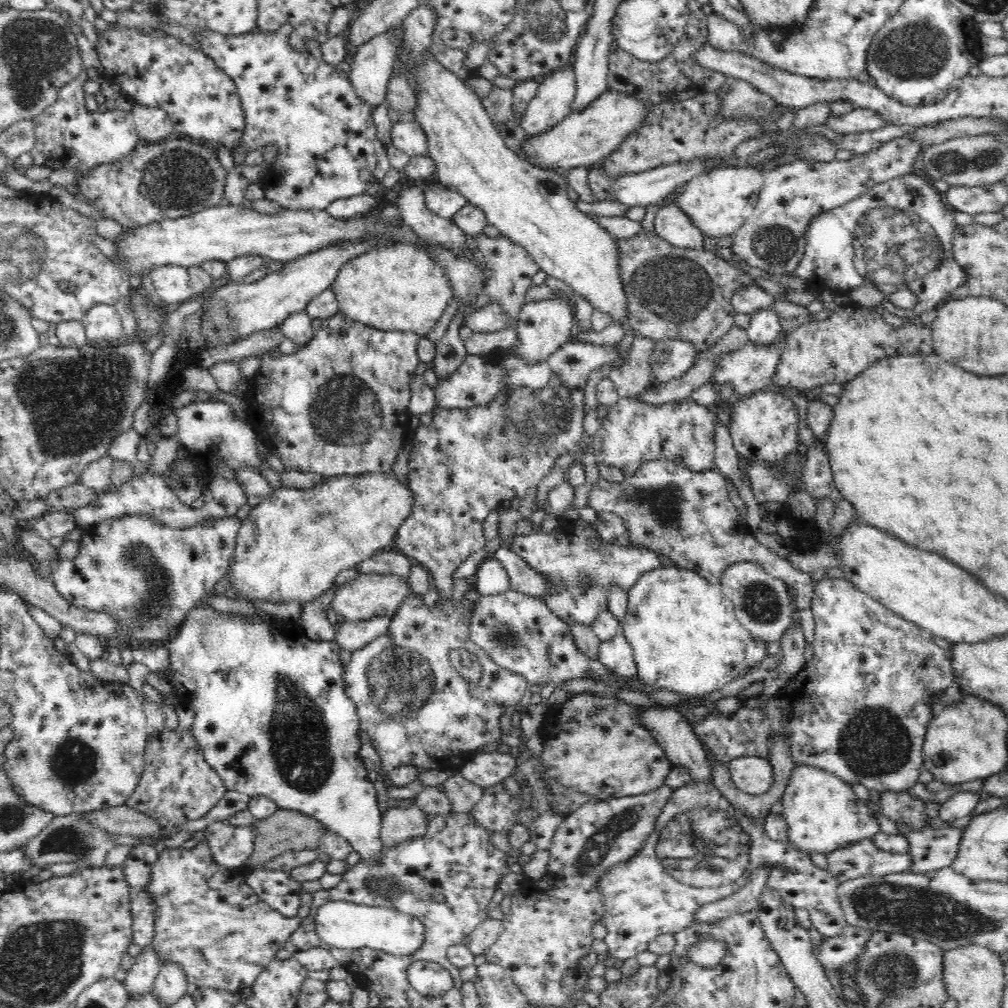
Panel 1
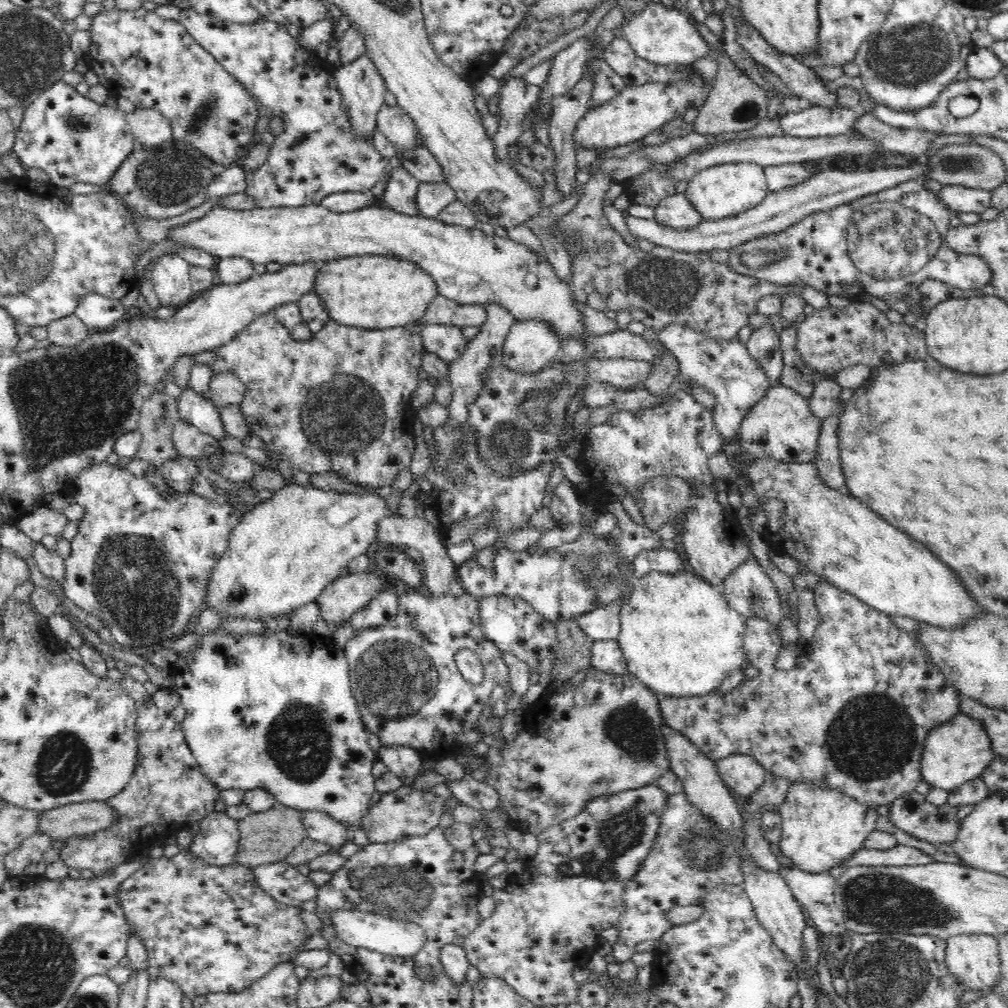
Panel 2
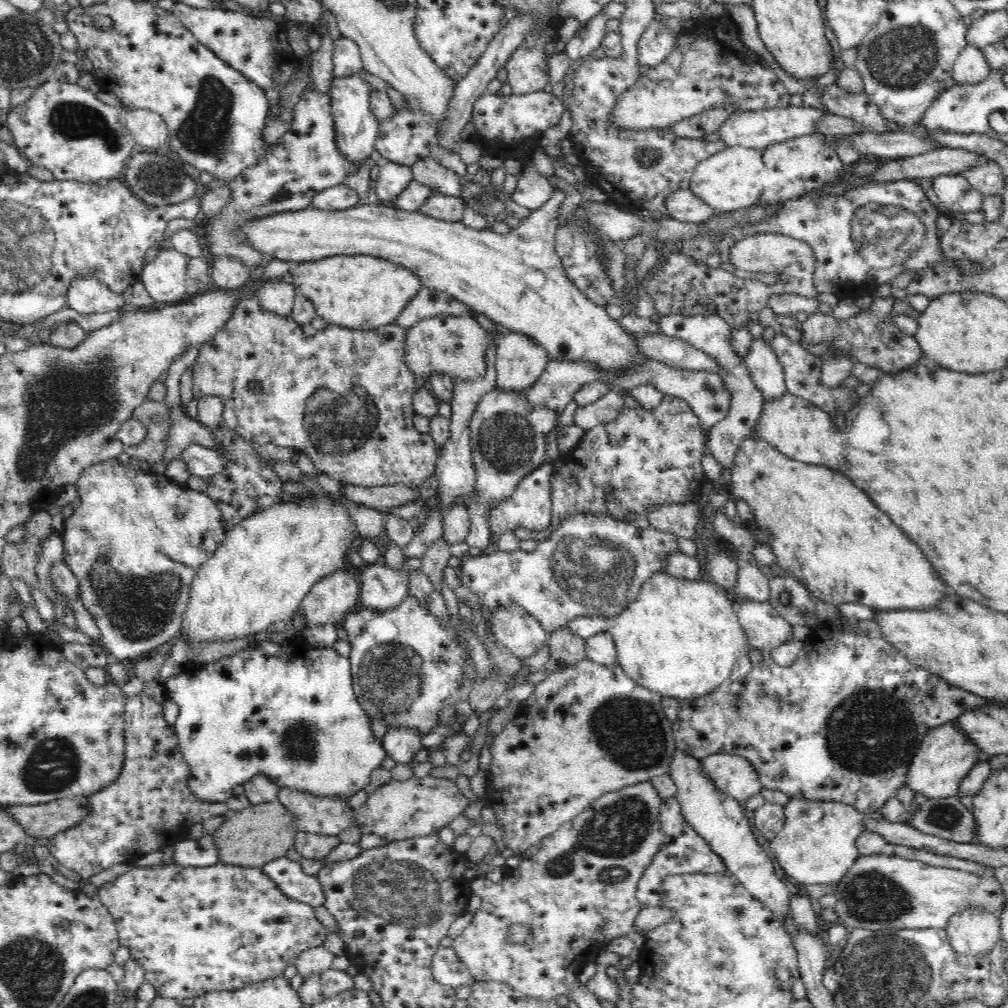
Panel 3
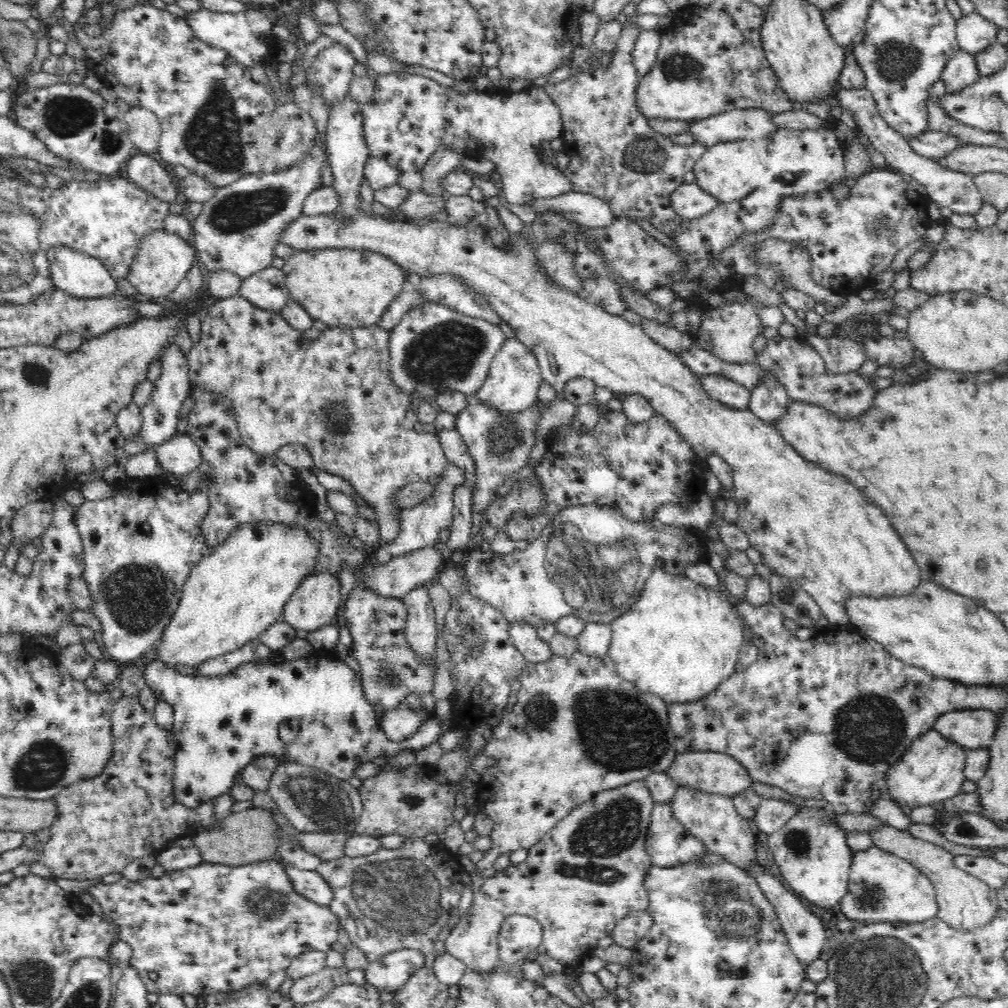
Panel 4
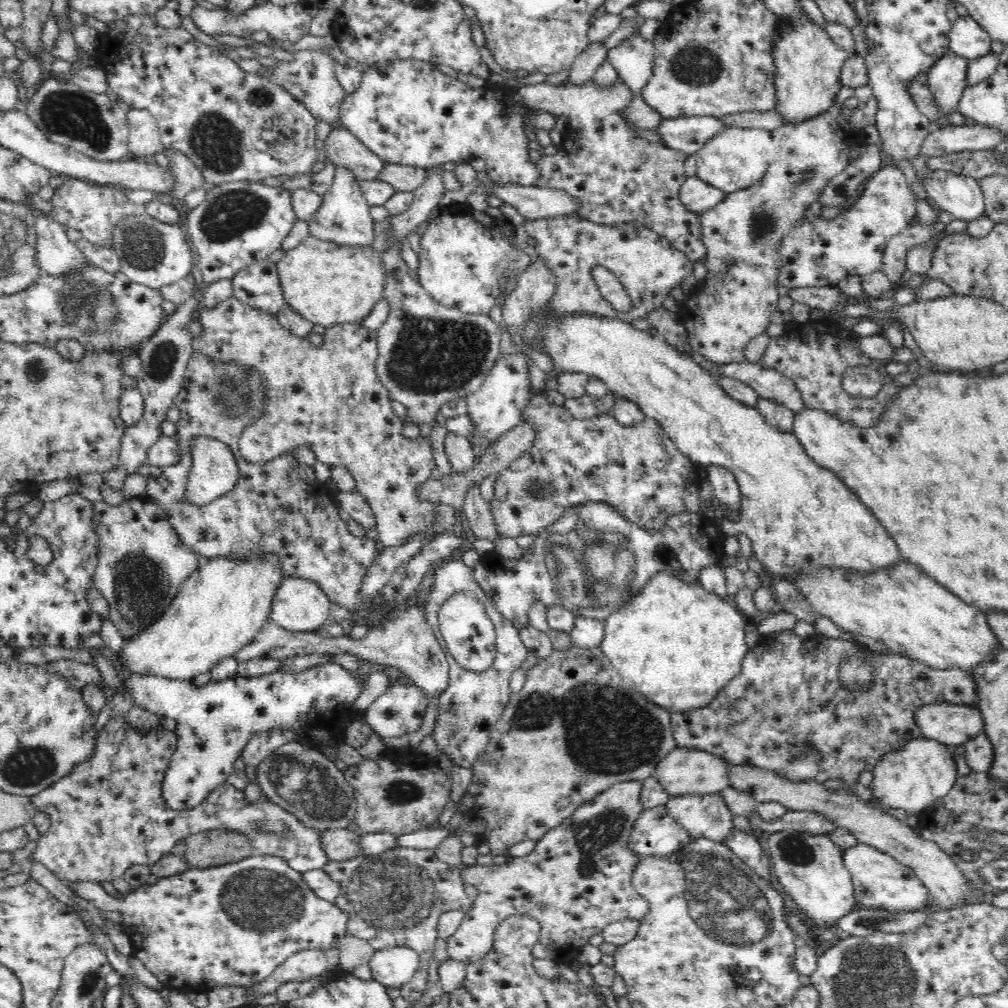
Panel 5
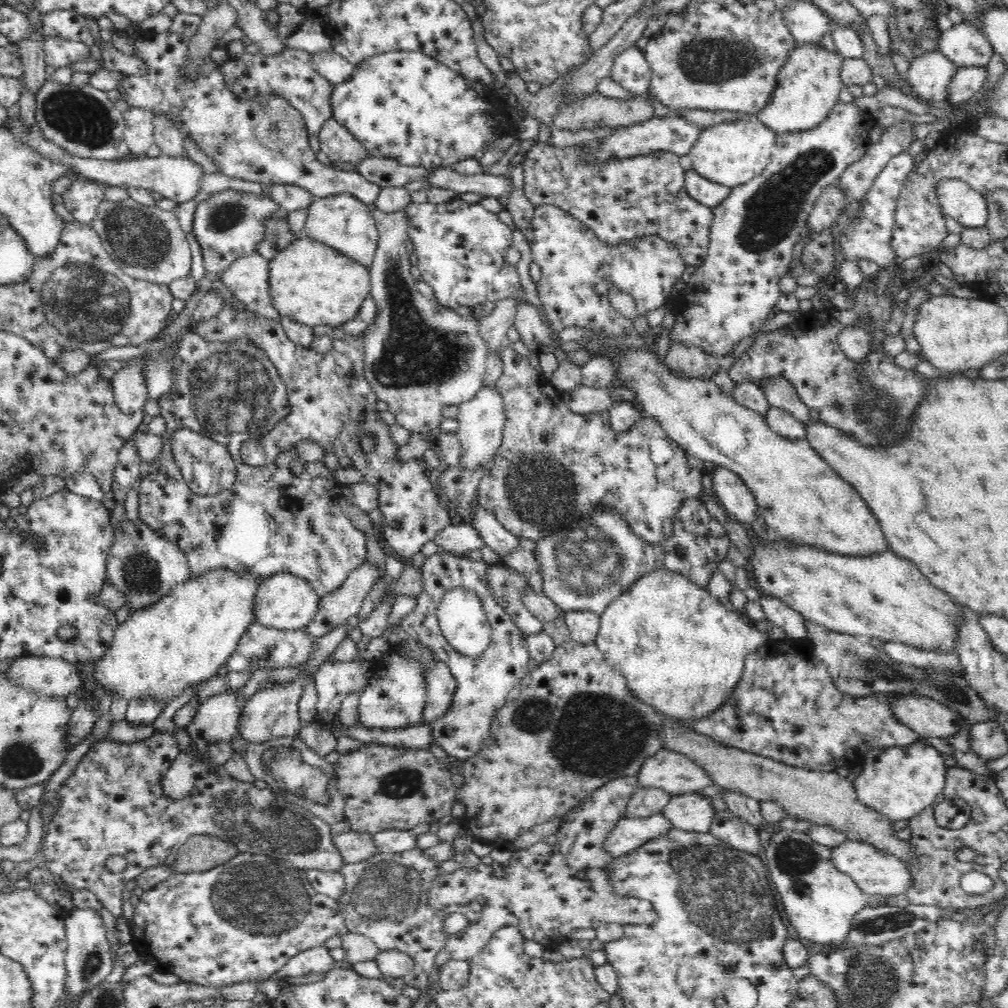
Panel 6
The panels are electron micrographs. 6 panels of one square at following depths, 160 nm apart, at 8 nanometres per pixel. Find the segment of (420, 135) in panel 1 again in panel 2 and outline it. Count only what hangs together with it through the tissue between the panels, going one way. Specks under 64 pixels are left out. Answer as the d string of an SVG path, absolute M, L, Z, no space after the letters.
M383 104L377 112L377 128L387 137L396 150L409 152L416 143L415 122L412 117L400 106Z

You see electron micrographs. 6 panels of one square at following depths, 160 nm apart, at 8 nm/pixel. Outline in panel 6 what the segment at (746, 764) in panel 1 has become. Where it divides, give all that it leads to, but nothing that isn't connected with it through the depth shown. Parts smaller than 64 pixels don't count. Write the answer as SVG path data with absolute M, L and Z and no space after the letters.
M662 748L643 761L635 776L642 788L659 788L671 795L681 795L712 784L702 768L678 752Z

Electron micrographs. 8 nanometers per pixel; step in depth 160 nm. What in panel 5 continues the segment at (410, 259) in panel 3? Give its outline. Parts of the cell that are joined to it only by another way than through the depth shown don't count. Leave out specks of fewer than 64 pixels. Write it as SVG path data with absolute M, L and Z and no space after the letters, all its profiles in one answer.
M589 314L572 316L564 322L554 322L544 327L544 354L550 355L555 370L560 373L584 372L600 377L610 391L634 402L645 417L656 420L675 447L692 462L698 466L722 466L734 473L743 502L739 514L733 516L730 526L725 527L723 533L726 536L746 534L753 555L768 571L788 576L794 571L837 566L870 573L891 568L900 559L898 547L878 519L834 471L816 464L810 458L794 433L779 431L766 422L765 416L756 407L747 407L730 397L709 371L691 357L674 350L659 335L636 329L632 323Z

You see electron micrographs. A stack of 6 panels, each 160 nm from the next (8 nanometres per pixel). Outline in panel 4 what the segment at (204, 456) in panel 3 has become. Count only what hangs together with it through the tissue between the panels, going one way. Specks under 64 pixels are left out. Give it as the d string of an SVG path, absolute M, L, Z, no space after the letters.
M176 434L155 448L155 455L162 470L181 475L194 471L199 465L199 450L186 434Z

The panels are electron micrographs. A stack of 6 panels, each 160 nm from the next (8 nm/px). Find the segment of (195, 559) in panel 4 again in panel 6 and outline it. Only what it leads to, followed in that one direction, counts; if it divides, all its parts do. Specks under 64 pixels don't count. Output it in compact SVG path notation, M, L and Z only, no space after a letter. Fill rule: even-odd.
M190 429L175 430L171 436L171 451L184 481L197 495L214 496L234 484L236 465L230 453L223 444L210 440L210 437ZM140 518L135 522L124 520L122 524L114 526L117 536L107 561L108 584L116 586L126 594L131 611L158 602L175 586L186 584L191 578L186 555L173 542L156 536Z

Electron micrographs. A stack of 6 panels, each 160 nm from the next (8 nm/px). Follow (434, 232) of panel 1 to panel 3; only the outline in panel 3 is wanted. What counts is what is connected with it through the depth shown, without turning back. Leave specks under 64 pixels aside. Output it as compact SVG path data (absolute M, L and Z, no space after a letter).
M390 163L384 164L378 172L375 194L379 197L381 204L387 204L413 178L411 167L402 166L401 164Z

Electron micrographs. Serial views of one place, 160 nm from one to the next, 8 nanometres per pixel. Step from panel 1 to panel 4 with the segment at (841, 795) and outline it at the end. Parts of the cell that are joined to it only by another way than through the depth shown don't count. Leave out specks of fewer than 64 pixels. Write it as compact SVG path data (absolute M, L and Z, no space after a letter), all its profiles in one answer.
M798 807L798 812L784 828L767 836L767 846L772 852L781 878L796 896L820 908L834 908L848 892L852 849L845 841L845 830L829 824L830 808Z

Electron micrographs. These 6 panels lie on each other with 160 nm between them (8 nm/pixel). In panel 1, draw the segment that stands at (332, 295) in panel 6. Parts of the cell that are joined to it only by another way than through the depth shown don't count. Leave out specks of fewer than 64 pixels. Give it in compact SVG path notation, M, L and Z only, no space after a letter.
M413 244L368 249L347 260L330 286L338 303L338 313L354 323L389 331L425 334L443 315L452 298L443 270Z

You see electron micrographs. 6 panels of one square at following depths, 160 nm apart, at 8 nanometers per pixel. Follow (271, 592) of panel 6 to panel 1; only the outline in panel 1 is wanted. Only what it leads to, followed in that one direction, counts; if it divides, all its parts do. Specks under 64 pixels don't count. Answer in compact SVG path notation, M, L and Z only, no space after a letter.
M360 573L354 580L334 587L330 606L338 614L340 622L368 620L371 616L381 614L392 617L405 596L410 594L408 578L398 578L390 573Z

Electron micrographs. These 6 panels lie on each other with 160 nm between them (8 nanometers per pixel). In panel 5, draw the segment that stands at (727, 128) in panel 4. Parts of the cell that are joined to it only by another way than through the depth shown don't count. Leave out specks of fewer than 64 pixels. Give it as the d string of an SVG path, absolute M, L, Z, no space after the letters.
M679 116L662 119L654 132L660 136L662 147L689 157L723 128L714 116Z

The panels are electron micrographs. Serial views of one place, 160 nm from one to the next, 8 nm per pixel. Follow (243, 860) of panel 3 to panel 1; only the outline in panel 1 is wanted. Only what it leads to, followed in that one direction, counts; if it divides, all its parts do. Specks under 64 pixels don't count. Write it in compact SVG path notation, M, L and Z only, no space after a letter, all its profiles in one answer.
M279 808L265 819L255 819L251 824L253 832L253 849L245 865L248 868L262 868L276 856L288 851L317 848L320 835L326 828L314 817L303 815L301 812Z

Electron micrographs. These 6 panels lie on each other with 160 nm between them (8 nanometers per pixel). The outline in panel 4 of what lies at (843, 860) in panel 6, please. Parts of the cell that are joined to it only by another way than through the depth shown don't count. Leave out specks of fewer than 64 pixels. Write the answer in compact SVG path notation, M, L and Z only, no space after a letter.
M876 845L851 856L848 892L842 898L839 916L864 924L875 922L925 921L936 917L938 905L932 883L907 860Z

